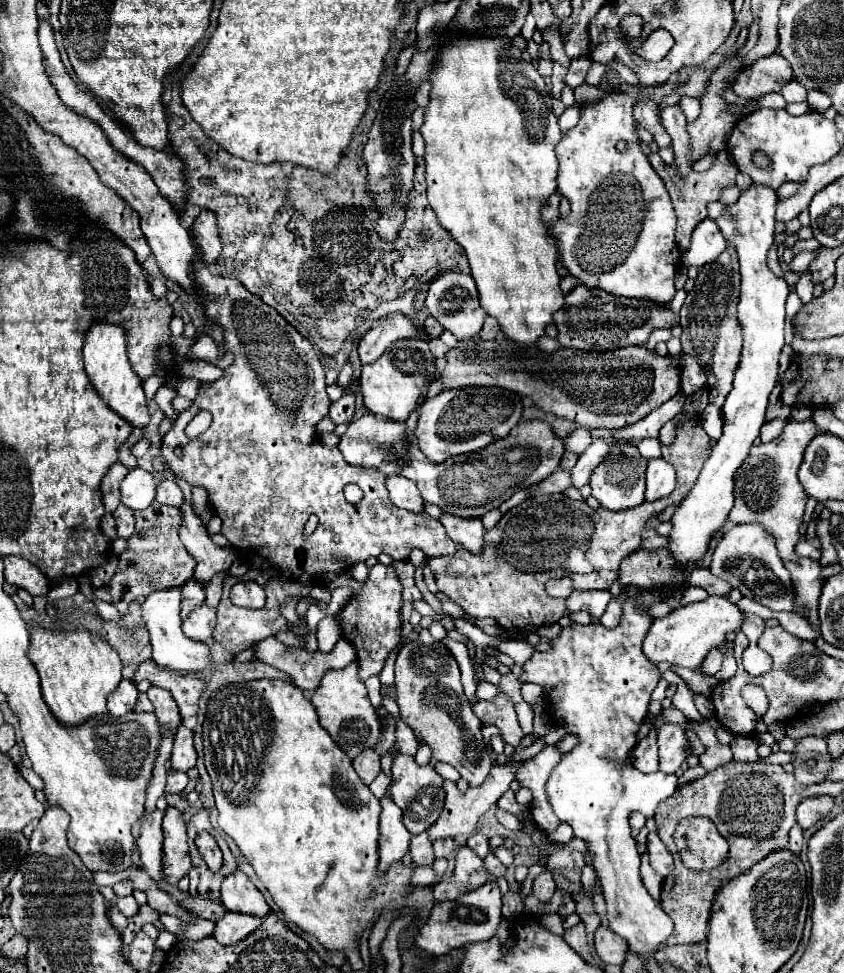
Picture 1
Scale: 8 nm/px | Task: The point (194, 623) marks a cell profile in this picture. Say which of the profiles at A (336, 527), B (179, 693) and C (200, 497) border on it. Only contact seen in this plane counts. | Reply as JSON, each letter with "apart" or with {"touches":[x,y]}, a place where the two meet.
{"A":{"touches":[215,622]},"B":"apart","C":"apart"}

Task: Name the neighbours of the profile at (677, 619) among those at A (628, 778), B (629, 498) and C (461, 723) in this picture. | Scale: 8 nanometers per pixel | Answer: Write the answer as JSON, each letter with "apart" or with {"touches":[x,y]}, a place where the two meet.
{"A":{"touches":[641,645]},"B":"apart","C":"apart"}

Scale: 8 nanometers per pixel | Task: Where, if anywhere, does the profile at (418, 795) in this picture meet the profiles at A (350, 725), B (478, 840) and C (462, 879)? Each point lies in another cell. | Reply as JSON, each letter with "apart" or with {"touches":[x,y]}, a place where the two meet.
{"A":"apart","B":"apart","C":"apart"}

